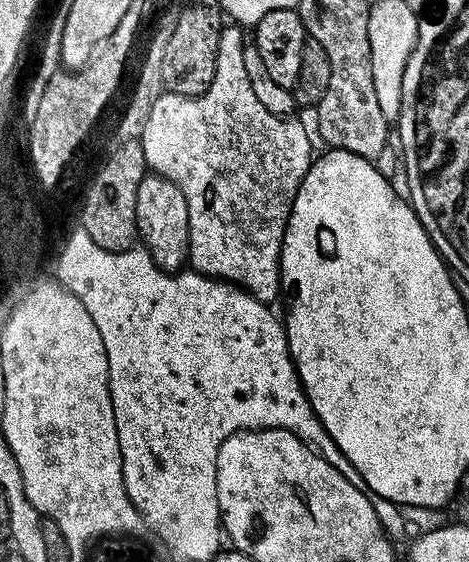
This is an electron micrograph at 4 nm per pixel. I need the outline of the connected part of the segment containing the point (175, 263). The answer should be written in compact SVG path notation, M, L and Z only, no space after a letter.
M147 173L142 184L138 184L138 204L134 204L136 233L143 249L158 264L158 268L176 272L189 261L188 241L190 240L190 212L182 188L161 174Z

